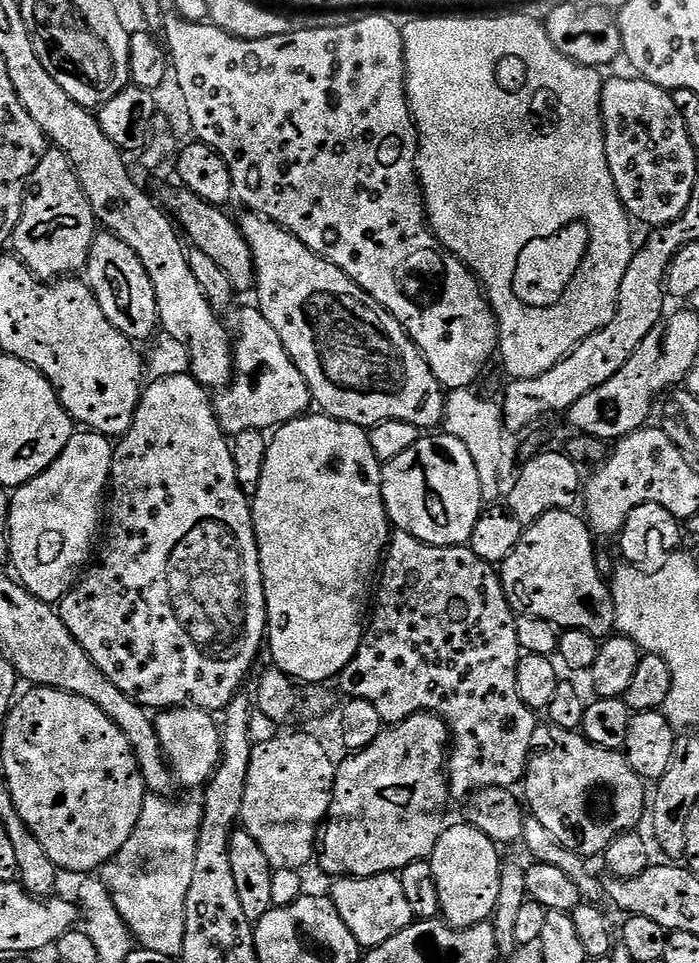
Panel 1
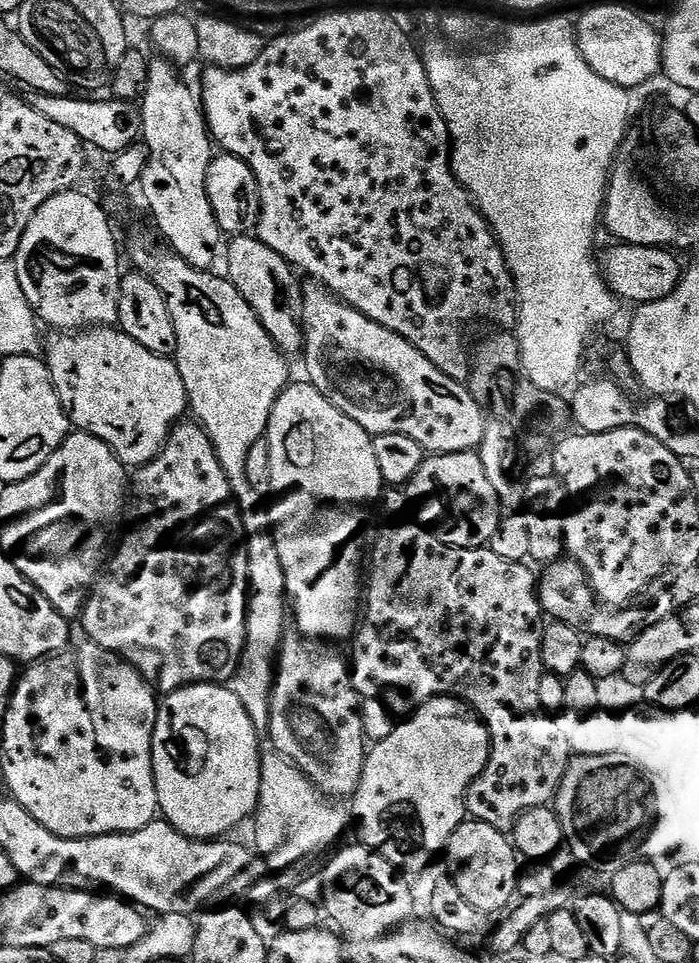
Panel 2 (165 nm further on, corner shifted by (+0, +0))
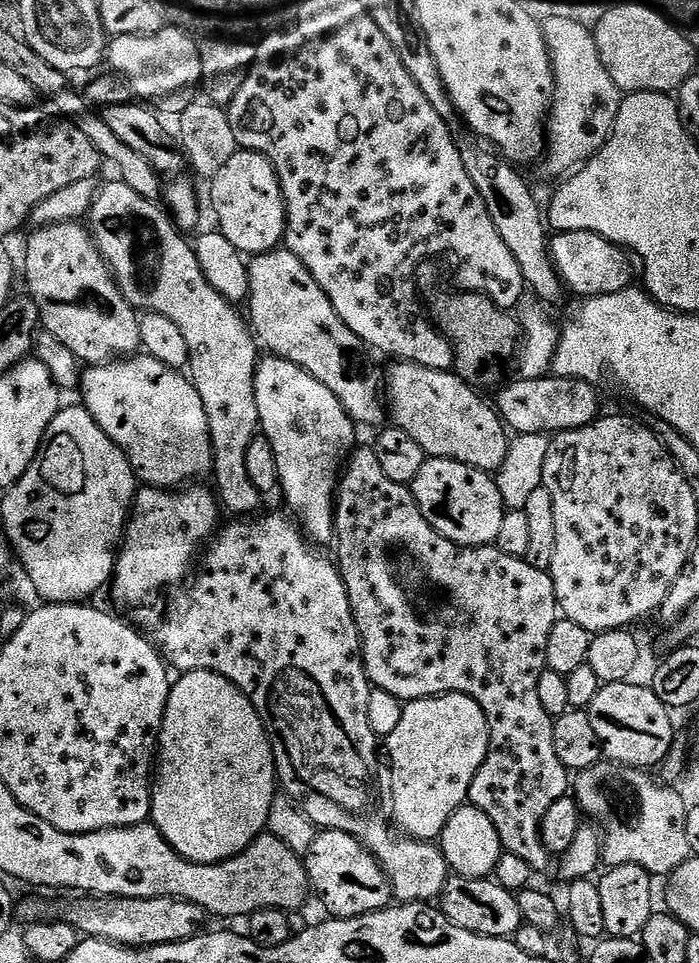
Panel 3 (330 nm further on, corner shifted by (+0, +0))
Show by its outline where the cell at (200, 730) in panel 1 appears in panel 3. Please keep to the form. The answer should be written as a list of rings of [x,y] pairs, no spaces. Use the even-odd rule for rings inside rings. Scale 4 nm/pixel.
[[[185,672],[180,681],[173,683],[168,689],[168,701],[162,718],[160,735],[158,737],[158,759],[154,764],[154,783],[152,784],[152,814],[151,823],[162,834],[162,838],[182,858],[195,864],[217,864],[229,860],[244,851],[257,836],[267,829],[268,815],[272,804],[278,798],[278,777],[276,775],[276,759],[272,753],[272,743],[268,740],[268,731],[258,718],[252,700],[246,698],[241,688],[236,688],[226,678],[216,672]]]

